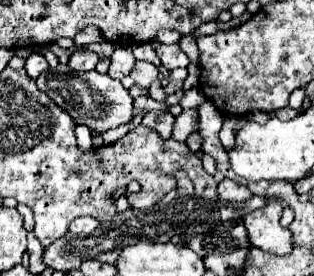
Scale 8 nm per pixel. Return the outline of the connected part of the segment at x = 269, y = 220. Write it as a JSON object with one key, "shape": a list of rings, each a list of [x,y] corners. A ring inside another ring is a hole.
{"shape":[[[269,198],[265,208],[259,208],[243,218],[249,242],[271,254],[287,254],[293,246],[291,232],[279,224],[283,206],[279,198]]]}

